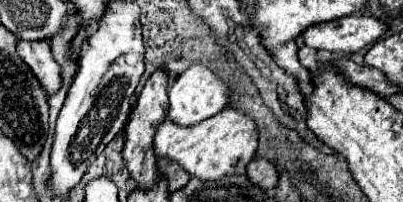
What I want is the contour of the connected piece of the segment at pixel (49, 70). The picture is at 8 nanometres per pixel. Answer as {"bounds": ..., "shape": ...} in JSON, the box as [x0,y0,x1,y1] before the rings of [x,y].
{"bounds":[17,42,61,98],"shape":[[[19,42],[17,46],[23,62],[33,70],[37,80],[41,82],[47,98],[53,96],[61,88],[61,68],[53,60],[51,48],[45,42]]]}

